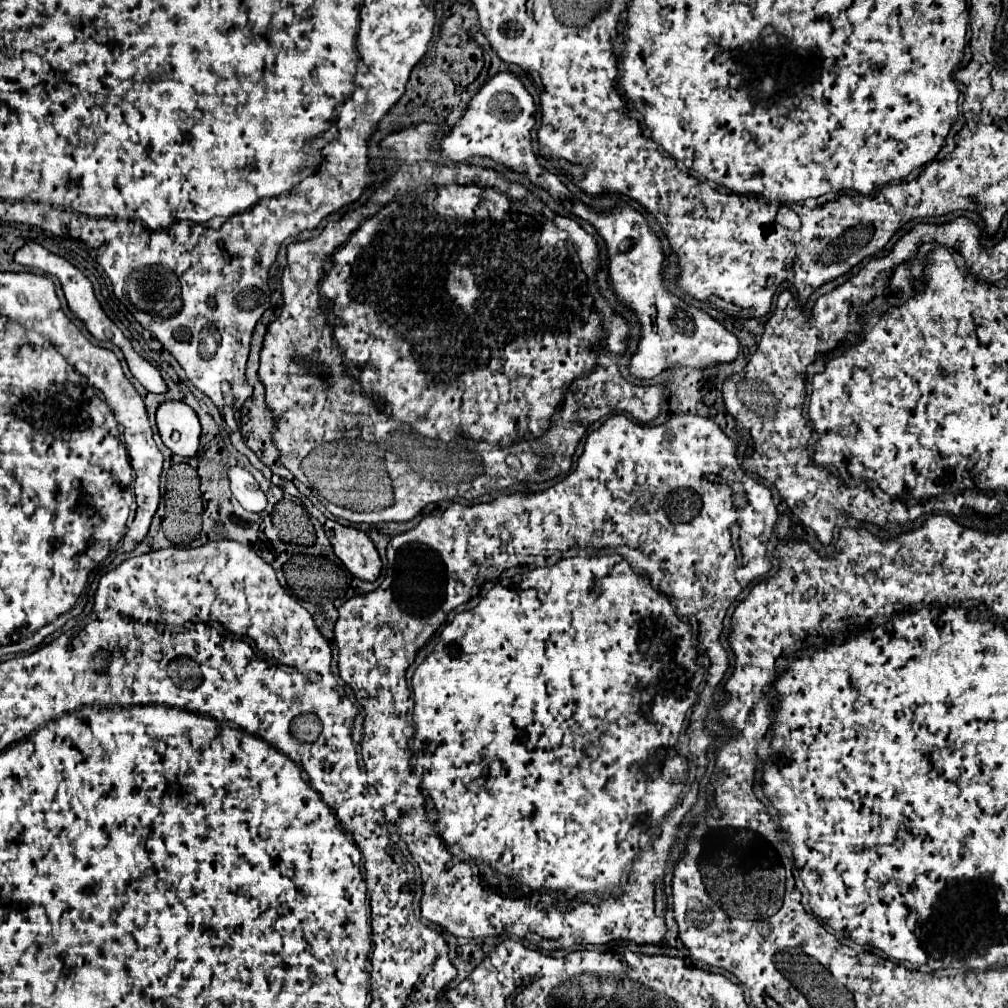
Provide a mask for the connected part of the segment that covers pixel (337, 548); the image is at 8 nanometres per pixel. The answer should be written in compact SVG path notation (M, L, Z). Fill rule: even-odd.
M333 523L327 537L341 563L359 579L375 581L381 573L381 559L371 539L357 529Z

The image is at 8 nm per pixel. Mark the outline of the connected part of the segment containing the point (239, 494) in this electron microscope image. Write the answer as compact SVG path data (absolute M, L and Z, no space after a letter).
M231 467L229 479L231 479L231 491L243 509L261 513L267 507L267 497L259 489L259 483L255 481L255 477L249 471L245 471L241 467Z

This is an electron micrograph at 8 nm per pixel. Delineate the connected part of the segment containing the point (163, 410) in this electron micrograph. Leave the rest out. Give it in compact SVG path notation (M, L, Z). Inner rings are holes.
M169 401L157 409L157 427L163 443L181 457L195 457L199 449L201 423L197 413L181 403Z

